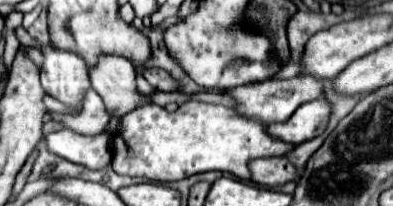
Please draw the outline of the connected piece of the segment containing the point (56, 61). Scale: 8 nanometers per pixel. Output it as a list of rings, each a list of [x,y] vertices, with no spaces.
[[[46,44],[42,54],[44,54],[42,88],[52,98],[78,110],[82,106],[86,92],[90,90],[86,64],[82,62],[82,58],[78,58],[78,54],[56,50],[50,44]]]

